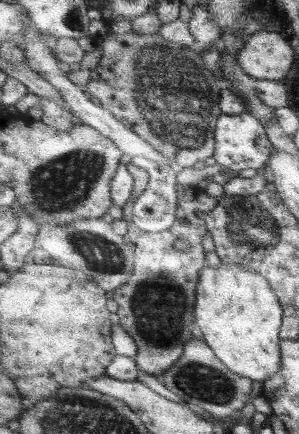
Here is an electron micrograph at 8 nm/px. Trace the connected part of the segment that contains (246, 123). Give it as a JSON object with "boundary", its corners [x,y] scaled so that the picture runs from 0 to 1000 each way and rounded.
{"boundary":[[[839,258],[803,265],[746,260],[729,276],[722,323],[729,336],[716,364],[729,378],[779,392],[779,396],[856,389],[880,396],[880,382],[900,382],[906,362],[923,350],[920,336],[906,332],[893,295],[876,276]]]}

